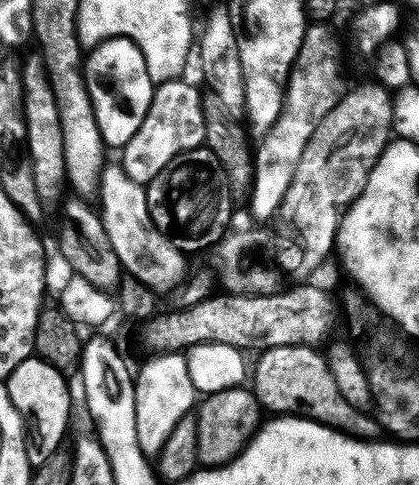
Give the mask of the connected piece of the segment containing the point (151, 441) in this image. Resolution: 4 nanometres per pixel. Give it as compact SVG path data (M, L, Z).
M167 354L149 361L135 377L136 425L140 452L156 458L162 446L166 446L166 438L174 434L174 426L178 426L178 422L182 422L182 418L186 418L197 407L198 393L190 378L188 361L183 355Z

